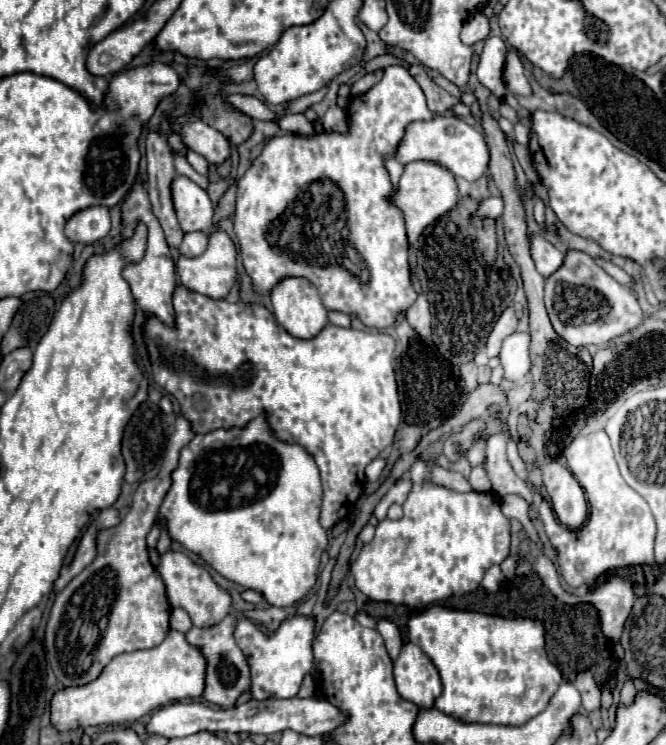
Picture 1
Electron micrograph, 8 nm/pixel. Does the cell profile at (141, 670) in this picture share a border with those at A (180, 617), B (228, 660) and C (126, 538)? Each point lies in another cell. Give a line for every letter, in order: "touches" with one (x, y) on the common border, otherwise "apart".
A: touches (178, 630)
B: touches (204, 661)
C: touches (115, 656)

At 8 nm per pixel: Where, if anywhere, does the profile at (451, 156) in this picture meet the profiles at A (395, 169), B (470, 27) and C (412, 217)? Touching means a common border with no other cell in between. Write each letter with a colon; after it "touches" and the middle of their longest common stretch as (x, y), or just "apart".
A: touches (399, 161)
B: apart
C: touches (434, 161)

